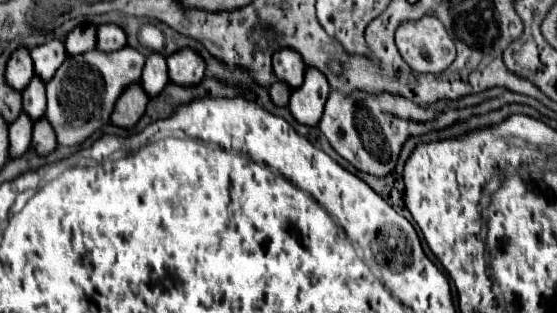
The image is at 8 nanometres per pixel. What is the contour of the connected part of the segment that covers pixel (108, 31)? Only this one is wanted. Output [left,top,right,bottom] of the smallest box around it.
[95,25,127,53]

